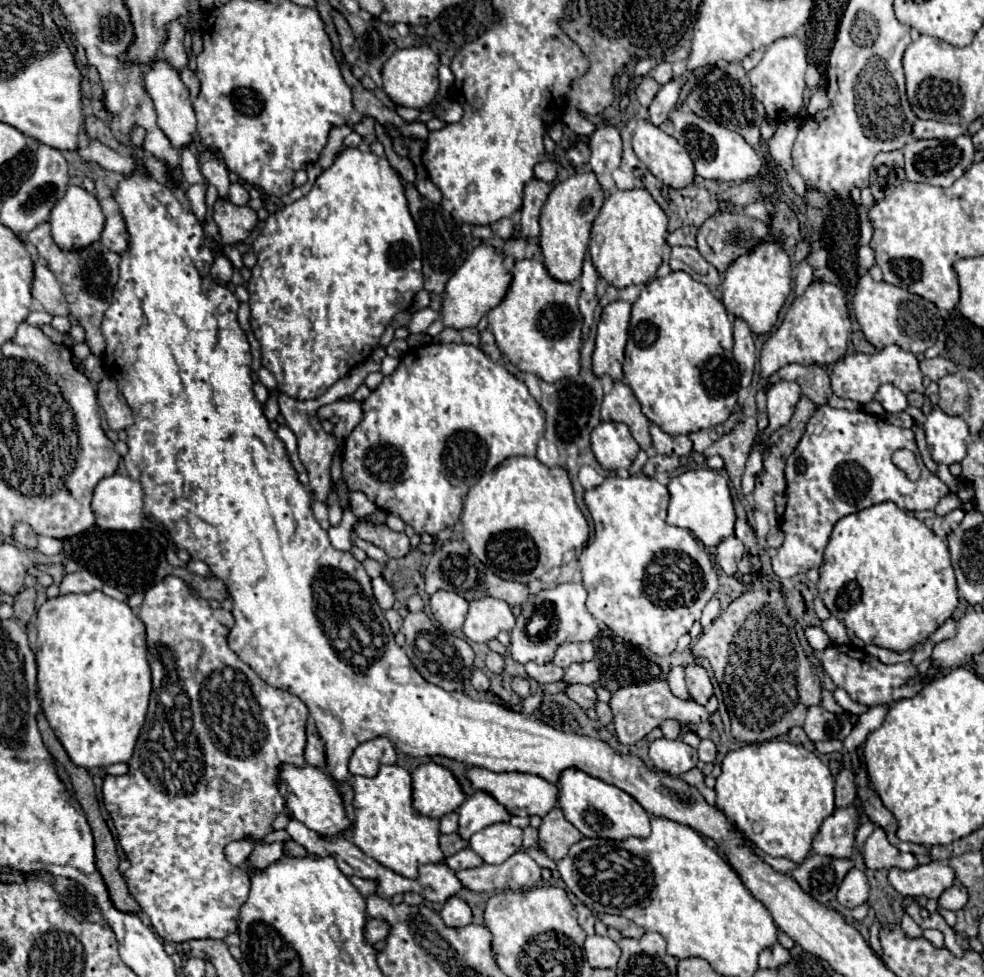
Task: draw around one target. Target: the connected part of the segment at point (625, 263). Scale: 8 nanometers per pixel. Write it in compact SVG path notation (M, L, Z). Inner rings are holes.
M644 188L614 190L608 194L590 232L590 256L598 274L616 288L642 284L652 278L662 262L662 248L666 244L668 218L664 210L652 200Z

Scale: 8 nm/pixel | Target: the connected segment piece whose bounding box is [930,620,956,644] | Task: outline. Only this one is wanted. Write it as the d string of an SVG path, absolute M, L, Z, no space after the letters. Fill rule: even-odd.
M946 620L946 622L930 636L930 642L932 642L932 644L938 644L938 642L954 636L954 630L956 630L956 622L954 622L954 620Z

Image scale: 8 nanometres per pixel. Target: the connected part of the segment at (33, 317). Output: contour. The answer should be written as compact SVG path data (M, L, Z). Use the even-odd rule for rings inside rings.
M32 311L28 315L26 322L33 326L49 325L52 321L52 316L45 311Z

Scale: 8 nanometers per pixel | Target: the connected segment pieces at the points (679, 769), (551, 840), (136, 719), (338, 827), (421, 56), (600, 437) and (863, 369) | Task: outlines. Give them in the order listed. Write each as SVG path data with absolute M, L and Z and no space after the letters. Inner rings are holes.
M660 738L650 744L650 760L654 762L654 768L680 776L698 764L698 750L682 740Z
M560 806L550 810L542 818L538 832L540 832L540 838L538 838L540 848L548 854L548 858L552 858L556 862L568 854L568 848L572 844L576 844L584 838L574 824L568 824L568 820L564 820Z
M92 590L88 594L62 594L62 596L56 596L56 598L48 598L38 608L36 630L38 630L38 640L36 640L36 646L34 646L34 654L36 654L36 664L38 664L38 696L40 696L42 708L46 712L46 718L48 718L52 730L56 732L58 740L66 748L70 760L76 766L84 766L88 770L90 768L104 768L104 766L116 764L116 762L128 762L132 752L134 752L134 744L136 744L136 738L140 734L140 728L144 724L144 718L146 718L146 712L148 712L148 700L150 700L150 692L152 692L152 672L150 672L148 660L146 660L146 628L144 628L144 622L132 612L132 608L126 602L118 602L118 600L106 596L100 590Z
M282 766L278 786L282 796L286 798L286 806L292 812L292 816L296 816L296 820L300 820L306 828L320 832L320 836L342 836L346 830L352 828L352 820L346 814L342 796L328 780L324 770L314 766Z
M420 46L420 48L400 48L396 50L388 62L382 68L382 80L384 80L384 92L394 104L406 106L406 108L418 108L424 110L432 104L438 90L438 66L440 60L434 54L432 48Z
M600 422L592 430L592 452L602 468L618 470L628 468L640 446L622 422Z
M894 344L886 346L878 354L862 354L862 352L846 354L844 358L840 358L834 364L834 370L832 370L830 378L832 378L832 390L834 390L836 396L854 400L862 406L868 404L874 398L876 390L882 384L892 384L892 386L900 388L904 394L910 394L910 392L924 394L926 392L926 388L922 384L922 372L918 368L916 356L910 354L910 352L904 352L902 348L896 348Z

